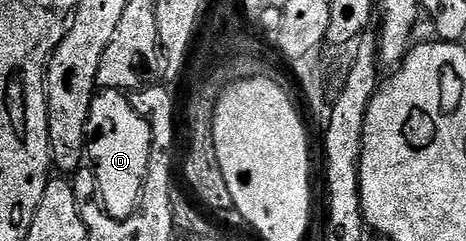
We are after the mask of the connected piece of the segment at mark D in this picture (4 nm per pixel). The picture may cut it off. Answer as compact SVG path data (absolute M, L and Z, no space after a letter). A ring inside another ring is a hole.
M104 88L97 93L96 101L94 103L94 121L91 123L90 128L92 131L92 139L89 143L88 154L91 161L92 158L95 161L94 168L96 170L96 180L102 194L102 196L100 196L101 205L104 207L107 214L112 218L130 219L143 209L143 206L148 198L148 181L152 172L150 164L151 162L154 162L154 139L152 136L152 126L149 124L148 119L145 118L143 114L138 113L137 110L133 108L132 101L127 93L116 89Z

